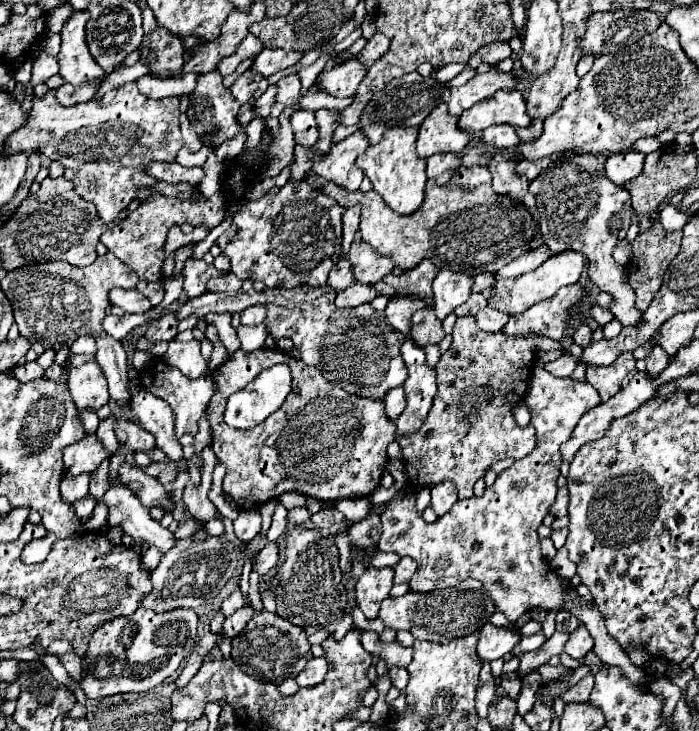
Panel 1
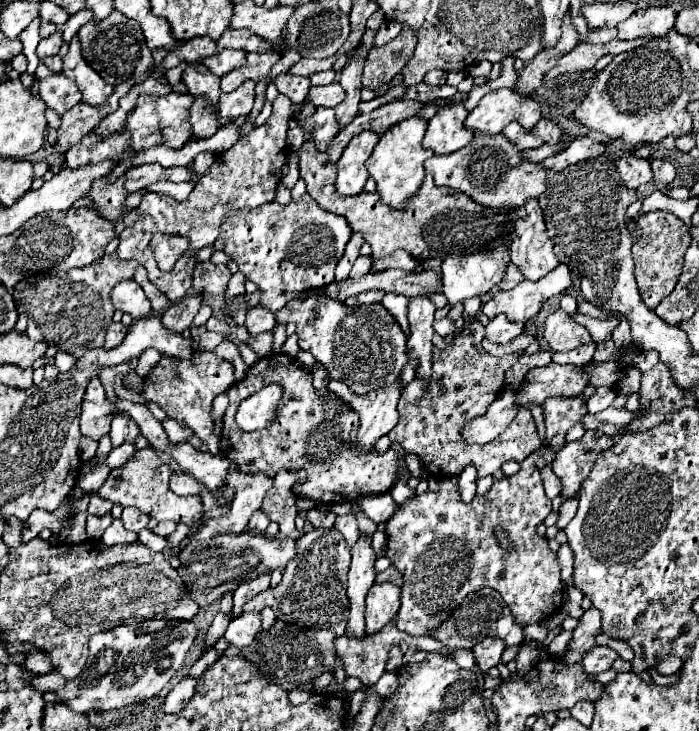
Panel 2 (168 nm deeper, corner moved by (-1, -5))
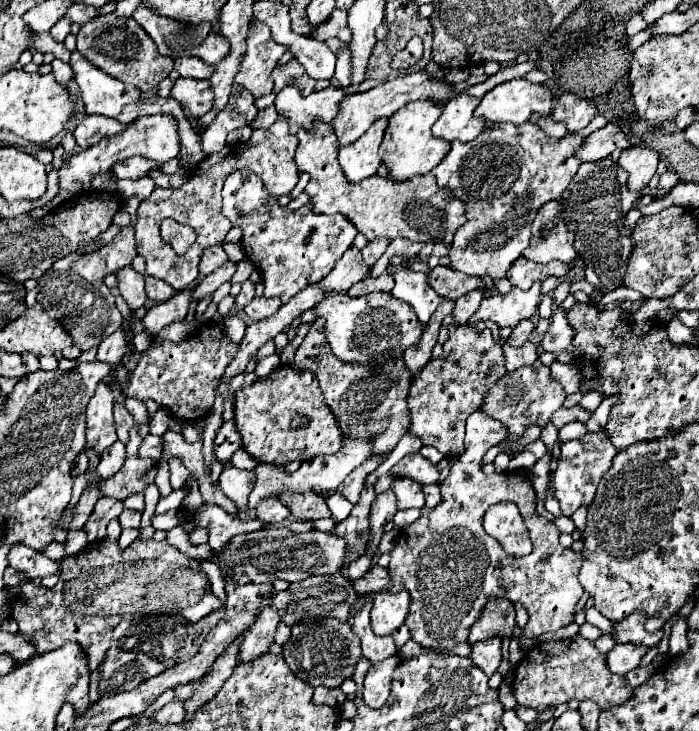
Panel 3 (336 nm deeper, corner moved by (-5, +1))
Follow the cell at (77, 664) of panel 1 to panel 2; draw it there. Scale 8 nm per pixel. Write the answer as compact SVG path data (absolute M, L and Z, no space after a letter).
M30 649L30 651L26 651L24 667L28 671L34 671L34 673L48 673L48 671L52 671L50 655L44 655L44 653L36 651L36 649Z

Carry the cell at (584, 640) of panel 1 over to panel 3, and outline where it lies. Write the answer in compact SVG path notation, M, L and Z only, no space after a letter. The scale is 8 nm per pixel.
M618 643L614 649L606 653L606 665L616 675L626 675L628 671L636 669L642 655L646 653L646 647L632 645L632 643Z

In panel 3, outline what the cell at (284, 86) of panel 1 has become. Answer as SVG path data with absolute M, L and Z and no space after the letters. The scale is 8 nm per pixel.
M292 59L286 65L274 69L274 89L272 89L272 93L268 97L274 101L276 99L276 93L280 93L280 89L284 89L288 85L298 87L302 95L310 95L314 91L316 81L306 75L304 67L296 59Z

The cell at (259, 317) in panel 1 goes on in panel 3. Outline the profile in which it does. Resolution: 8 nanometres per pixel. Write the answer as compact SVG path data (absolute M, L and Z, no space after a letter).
M254 297L246 307L244 307L244 313L248 315L248 319L252 321L260 321L260 319L266 319L270 317L272 313L276 313L276 309L280 309L280 301L276 297L272 299L266 299L266 297Z

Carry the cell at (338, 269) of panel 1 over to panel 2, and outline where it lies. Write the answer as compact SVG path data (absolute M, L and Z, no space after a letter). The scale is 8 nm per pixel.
M358 257L352 271L350 271L350 279L360 279L362 275L370 273L372 269L372 259L370 257Z

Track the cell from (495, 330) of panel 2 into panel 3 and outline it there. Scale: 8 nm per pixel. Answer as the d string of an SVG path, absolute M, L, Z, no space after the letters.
M520 321L520 325L516 325L516 327L512 329L512 333L510 333L510 337L508 337L506 341L508 341L512 347L520 347L520 345L524 345L524 343L528 341L532 329L534 329L534 323L532 323L532 321Z

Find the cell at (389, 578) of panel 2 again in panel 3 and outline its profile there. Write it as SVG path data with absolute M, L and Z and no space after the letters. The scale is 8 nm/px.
M374 565L364 579L356 581L354 583L354 589L356 593L378 593L378 591L384 591L388 587L388 581L390 581L390 573L384 569L384 567L378 567Z

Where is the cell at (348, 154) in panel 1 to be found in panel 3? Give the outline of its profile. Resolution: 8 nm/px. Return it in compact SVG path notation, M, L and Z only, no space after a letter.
M378 119L376 125L370 125L370 129L362 137L358 137L354 143L340 149L338 161L346 179L352 185L372 177L378 171L382 163L378 155L378 147L382 143L386 125L388 125L388 119Z

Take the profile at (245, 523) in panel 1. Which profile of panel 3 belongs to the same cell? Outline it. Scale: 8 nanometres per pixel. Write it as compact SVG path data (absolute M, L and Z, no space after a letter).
M264 499L256 507L256 517L268 525L278 525L290 517L288 507L280 499Z

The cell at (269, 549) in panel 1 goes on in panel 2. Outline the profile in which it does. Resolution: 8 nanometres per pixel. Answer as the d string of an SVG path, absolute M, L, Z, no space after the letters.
M260 575L258 579L252 579L248 583L242 583L236 593L234 593L234 607L232 607L232 615L230 619L234 617L240 617L244 613L244 603L248 603L250 599L254 599L258 593L266 591L270 587L270 575Z

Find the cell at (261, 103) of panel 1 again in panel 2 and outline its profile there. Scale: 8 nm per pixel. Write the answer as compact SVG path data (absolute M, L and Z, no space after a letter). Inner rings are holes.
M278 95L272 105L272 115L266 125L252 129L232 149L216 155L216 161L210 165L206 175L198 179L200 191L194 189L184 201L176 201L164 193L146 193L142 197L140 207L136 209L134 225L120 233L120 245L118 245L116 255L120 259L136 259L140 265L144 265L148 269L148 279L162 293L166 293L170 301L182 299L192 287L196 251L202 247L214 245L218 231L220 231L220 223L224 215L230 211L230 207L260 207L264 203L274 201L276 187L282 177L282 165L286 163L286 157L288 157L286 131L288 131L290 117L292 117L292 101L286 95ZM154 233L172 233L172 235L184 235L192 239L192 247L176 263L176 267L170 273L162 273L158 269L152 249L148 249Z

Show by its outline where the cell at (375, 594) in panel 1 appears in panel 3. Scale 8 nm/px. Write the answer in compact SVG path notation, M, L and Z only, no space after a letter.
M406 589L402 591L380 591L374 595L372 607L372 629L376 635L390 635L398 629L408 615L410 595Z

